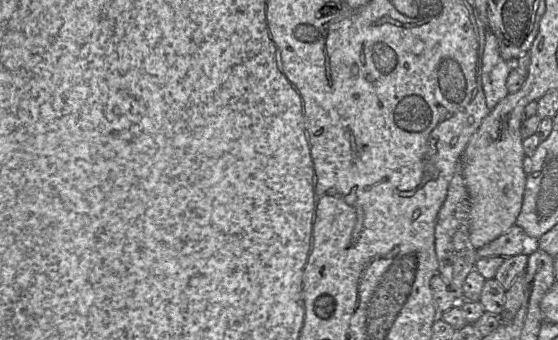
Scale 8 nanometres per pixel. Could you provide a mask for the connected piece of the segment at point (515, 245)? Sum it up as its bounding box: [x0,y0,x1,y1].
[476,223,528,259]

